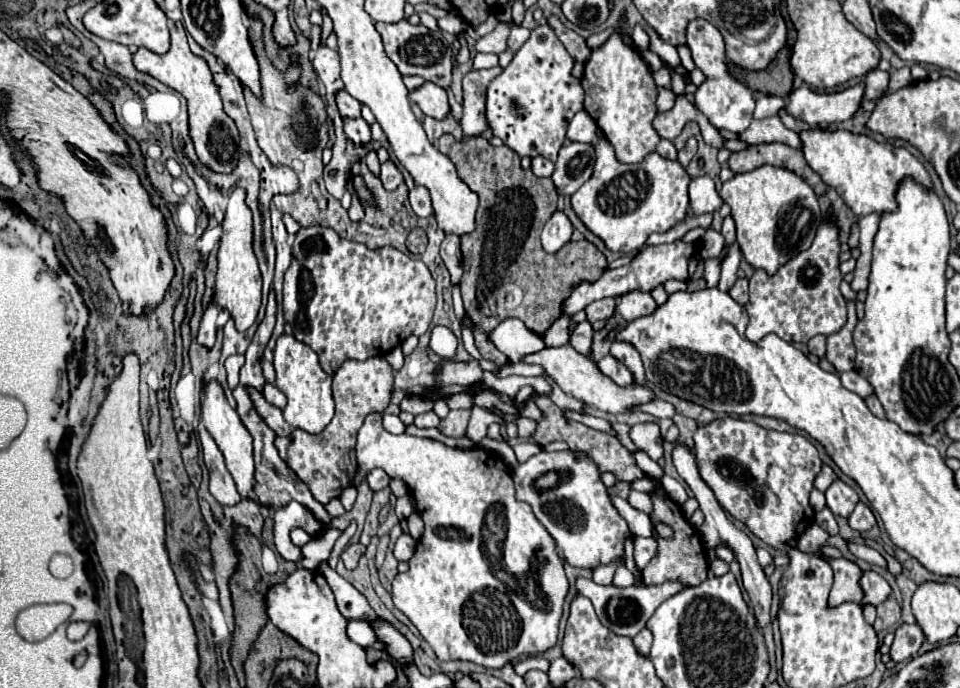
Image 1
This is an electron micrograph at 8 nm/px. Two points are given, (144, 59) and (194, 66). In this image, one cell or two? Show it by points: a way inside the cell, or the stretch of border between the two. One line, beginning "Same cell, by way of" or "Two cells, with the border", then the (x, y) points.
Same cell, by way of (167, 65)

